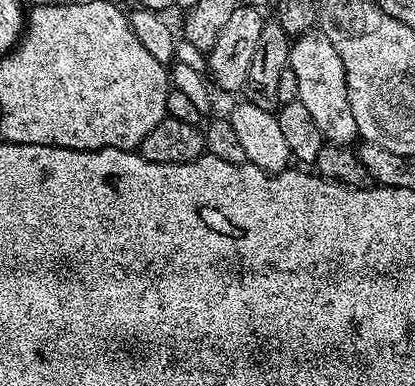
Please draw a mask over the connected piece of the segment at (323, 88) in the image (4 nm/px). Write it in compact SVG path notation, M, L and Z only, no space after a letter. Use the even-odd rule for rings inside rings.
M321 32L299 34L290 44L288 68L298 77L298 101L304 104L304 108L308 108L312 120L316 120L323 139L336 146L350 146L358 138L358 129L352 116L352 104L348 104L344 64L340 64L336 48L332 48Z

